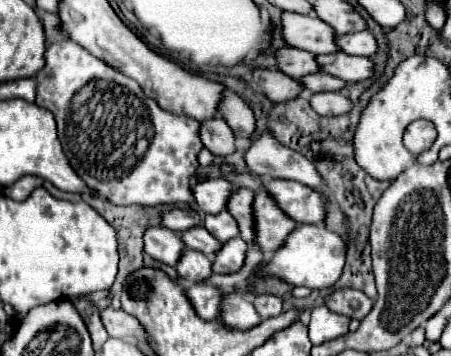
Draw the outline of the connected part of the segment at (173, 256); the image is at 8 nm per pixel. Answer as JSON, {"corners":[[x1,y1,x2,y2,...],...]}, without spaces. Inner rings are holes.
{"corners":[[151,227,145,235,145,251,165,265,177,265,181,253,185,249,185,243,179,233,167,229,167,227]]}

